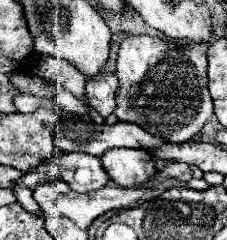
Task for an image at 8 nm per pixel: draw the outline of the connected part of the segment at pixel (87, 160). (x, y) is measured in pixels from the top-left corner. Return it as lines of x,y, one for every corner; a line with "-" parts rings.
61,152
23,174
17,186
35,190
39,182
51,182
55,178
63,178
75,192
93,192
109,182
99,158
85,152

